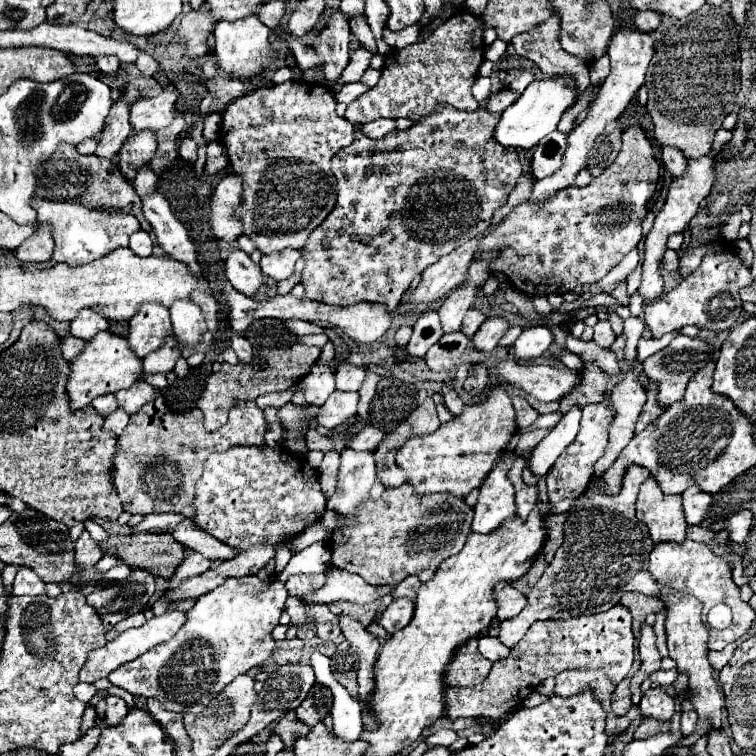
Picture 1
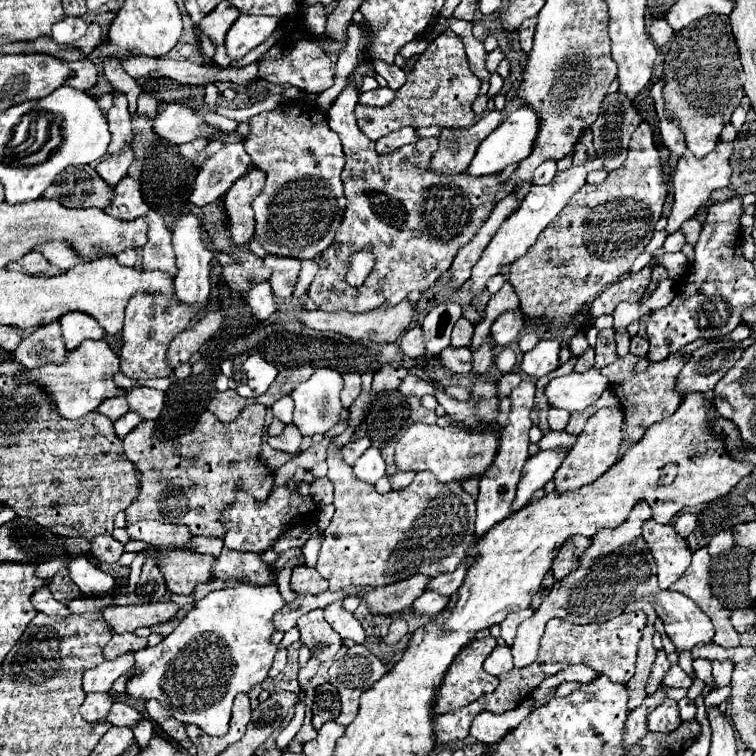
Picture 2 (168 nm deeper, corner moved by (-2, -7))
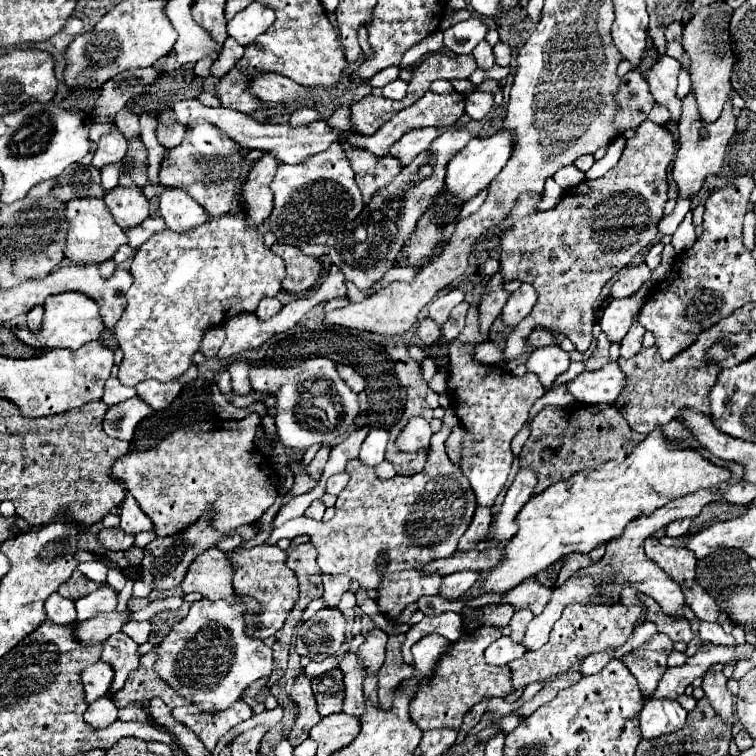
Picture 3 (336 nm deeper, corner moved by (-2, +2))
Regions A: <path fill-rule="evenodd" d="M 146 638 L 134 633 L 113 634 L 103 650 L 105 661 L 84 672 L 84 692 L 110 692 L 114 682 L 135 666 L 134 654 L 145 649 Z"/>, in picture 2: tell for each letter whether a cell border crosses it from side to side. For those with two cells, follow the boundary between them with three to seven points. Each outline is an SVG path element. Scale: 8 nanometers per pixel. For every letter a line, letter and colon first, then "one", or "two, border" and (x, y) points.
A: two, border (133, 654), (124, 653), (116, 658), (105, 660)

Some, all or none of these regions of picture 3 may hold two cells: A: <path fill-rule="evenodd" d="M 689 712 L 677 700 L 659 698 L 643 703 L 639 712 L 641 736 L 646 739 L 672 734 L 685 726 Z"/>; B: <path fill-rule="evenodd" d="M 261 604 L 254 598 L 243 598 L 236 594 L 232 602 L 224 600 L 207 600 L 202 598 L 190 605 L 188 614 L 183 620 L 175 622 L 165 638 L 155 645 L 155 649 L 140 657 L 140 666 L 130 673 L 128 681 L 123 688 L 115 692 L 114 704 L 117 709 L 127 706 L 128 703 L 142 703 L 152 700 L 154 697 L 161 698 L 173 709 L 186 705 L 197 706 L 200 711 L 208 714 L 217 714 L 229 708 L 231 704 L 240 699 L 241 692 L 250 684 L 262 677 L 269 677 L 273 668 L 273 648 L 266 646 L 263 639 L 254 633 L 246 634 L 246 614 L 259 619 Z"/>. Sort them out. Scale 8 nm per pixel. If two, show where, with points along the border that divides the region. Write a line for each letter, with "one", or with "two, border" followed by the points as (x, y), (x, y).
A: one
B: two, border (155, 649), (156, 656), (152, 664), (154, 672), (190, 703)

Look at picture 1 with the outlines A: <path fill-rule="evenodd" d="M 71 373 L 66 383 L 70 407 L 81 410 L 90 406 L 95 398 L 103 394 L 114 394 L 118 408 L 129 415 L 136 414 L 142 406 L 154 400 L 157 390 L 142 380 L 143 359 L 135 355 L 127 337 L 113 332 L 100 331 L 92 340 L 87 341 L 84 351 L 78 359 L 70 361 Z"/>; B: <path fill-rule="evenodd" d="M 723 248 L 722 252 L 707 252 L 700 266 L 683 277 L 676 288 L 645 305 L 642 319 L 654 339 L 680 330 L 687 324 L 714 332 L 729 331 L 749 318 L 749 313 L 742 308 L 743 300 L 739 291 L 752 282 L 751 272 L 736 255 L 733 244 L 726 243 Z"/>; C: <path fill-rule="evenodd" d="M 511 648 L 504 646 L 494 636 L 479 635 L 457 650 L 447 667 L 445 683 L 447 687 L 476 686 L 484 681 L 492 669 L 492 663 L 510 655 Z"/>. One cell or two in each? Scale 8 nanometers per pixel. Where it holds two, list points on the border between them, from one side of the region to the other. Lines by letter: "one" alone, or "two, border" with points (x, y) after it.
A: two, border (141, 379), (127, 387), (113, 393)
B: one
C: two, border (477, 639), (477, 649), (493, 662)

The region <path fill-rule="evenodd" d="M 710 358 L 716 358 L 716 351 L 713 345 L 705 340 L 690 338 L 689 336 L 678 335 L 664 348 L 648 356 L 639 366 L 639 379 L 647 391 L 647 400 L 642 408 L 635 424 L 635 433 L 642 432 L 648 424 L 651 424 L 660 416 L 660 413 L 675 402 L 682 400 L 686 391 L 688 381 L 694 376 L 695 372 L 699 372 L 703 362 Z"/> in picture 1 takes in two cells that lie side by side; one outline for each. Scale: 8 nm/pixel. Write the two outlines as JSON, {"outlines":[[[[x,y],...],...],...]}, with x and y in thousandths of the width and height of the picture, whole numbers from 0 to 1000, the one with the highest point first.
{"outlines":[[[[897,443],[878,460],[857,471],[845,484],[848,492],[854,495],[854,499],[869,508],[869,534],[876,540],[881,540],[902,529],[907,517],[910,504],[918,497],[919,492],[925,492],[930,479],[939,474],[947,474],[947,464],[943,456],[933,450],[913,447],[911,444]]],[[[848,491],[845,492],[845,501],[848,501],[849,508],[852,508],[854,513],[856,529],[844,552],[844,557],[841,557],[840,573],[849,571],[849,569],[852,569],[857,561],[864,560],[880,541],[869,534],[869,508],[858,503],[854,495],[851,495]]]]}

